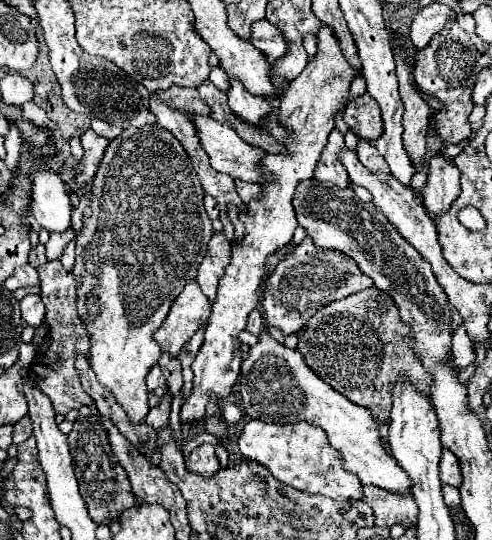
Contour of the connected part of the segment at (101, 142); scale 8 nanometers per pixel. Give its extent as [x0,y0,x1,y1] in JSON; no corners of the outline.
[71,128,109,192]

